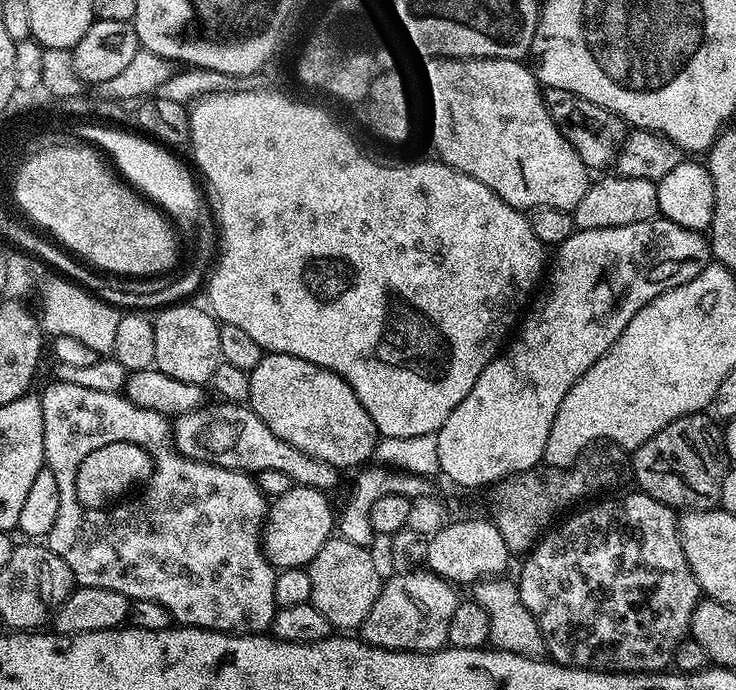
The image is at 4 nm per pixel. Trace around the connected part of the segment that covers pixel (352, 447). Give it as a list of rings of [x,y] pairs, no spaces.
[[[269,352],[258,362],[256,369],[250,374],[250,398],[253,412],[282,442],[290,442],[290,446],[298,446],[306,454],[319,460],[330,462],[338,469],[359,469],[369,463],[368,458],[376,448],[378,433],[370,414],[358,402],[358,396],[349,384],[338,374],[318,367],[314,362],[306,362],[302,358],[294,358],[290,354]]]

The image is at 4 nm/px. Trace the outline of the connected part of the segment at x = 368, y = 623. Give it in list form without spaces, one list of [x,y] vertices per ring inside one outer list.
[[[431,570],[398,572],[389,577],[389,580],[387,577],[381,583],[378,598],[374,606],[370,606],[370,614],[366,614],[364,623],[358,629],[364,643],[395,652],[436,652],[445,647],[448,644],[450,617],[458,603],[457,589]]]

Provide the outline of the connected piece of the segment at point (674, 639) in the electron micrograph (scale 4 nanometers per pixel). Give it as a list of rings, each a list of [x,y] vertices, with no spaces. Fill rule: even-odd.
[[[631,491],[625,496],[618,497],[617,500],[600,500],[597,504],[582,509],[581,512],[573,511],[571,513],[573,516],[569,520],[561,519],[555,527],[545,531],[536,541],[532,551],[523,557],[524,569],[520,572],[520,580],[518,579],[520,597],[526,610],[530,610],[530,614],[534,616],[542,630],[547,655],[555,663],[567,668],[585,668],[591,672],[663,672],[673,663],[676,649],[689,635],[692,627],[692,615],[702,599],[702,593],[690,570],[690,562],[686,562],[677,513],[668,505],[650,498],[645,492]]]

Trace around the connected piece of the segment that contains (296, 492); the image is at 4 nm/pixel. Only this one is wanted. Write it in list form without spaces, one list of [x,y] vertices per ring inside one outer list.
[[[294,486],[286,494],[275,497],[266,513],[266,523],[262,533],[264,555],[272,567],[303,568],[318,550],[334,536],[334,508],[328,505],[329,497],[313,488]]]

